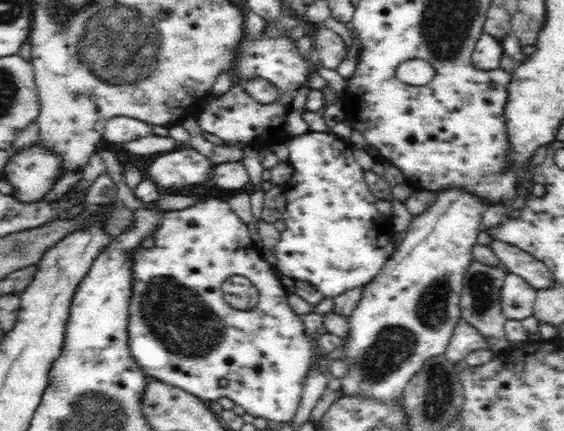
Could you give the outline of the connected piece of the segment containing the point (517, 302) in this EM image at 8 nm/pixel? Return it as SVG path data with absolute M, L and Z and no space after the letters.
M509 272L499 298L503 315L511 320L533 316L537 291L525 280Z

